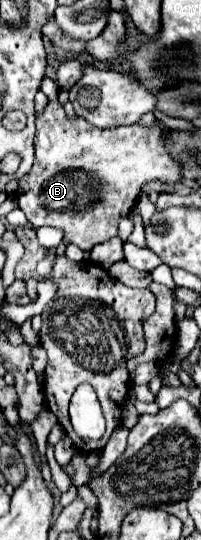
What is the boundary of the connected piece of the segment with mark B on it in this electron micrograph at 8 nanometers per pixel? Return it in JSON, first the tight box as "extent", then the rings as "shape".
{"extent":[17,78,179,252],"shape":[[[45,78],[41,92],[51,100],[43,112],[35,114],[37,134],[35,134],[35,164],[29,174],[21,178],[21,188],[17,190],[17,204],[21,202],[21,210],[25,212],[31,226],[53,226],[65,232],[65,242],[75,242],[79,248],[89,252],[95,244],[117,236],[117,224],[123,216],[127,216],[141,188],[151,180],[161,182],[177,182],[179,180],[179,164],[167,154],[161,138],[161,124],[157,122],[153,128],[143,128],[139,124],[117,126],[117,128],[85,128],[89,124],[81,116],[67,116],[63,106],[57,102],[59,86],[55,80]]]}

